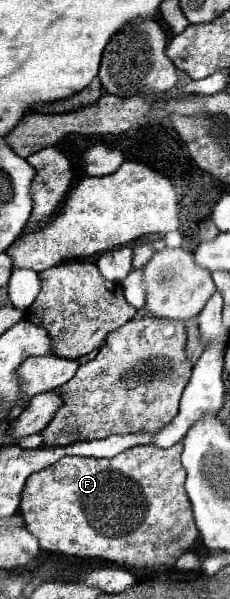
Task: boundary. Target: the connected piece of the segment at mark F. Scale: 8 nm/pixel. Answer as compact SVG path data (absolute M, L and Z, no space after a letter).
M175 444L167 450L157 446L135 446L109 460L65 456L27 480L19 504L25 528L37 536L39 546L47 552L61 552L79 558L103 558L129 570L173 568L179 556L183 556L199 536L191 502L185 492L181 452L183 446Z

